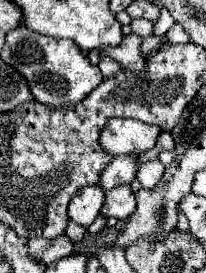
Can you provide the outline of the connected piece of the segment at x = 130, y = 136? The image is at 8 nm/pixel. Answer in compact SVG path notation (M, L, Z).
M109 119L101 133L101 145L111 155L141 153L155 147L161 127L147 125L133 119Z

